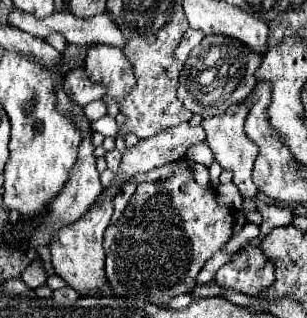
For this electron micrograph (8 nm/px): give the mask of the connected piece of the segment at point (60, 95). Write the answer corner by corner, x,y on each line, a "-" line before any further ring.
63,84
57,86
57,106
59,106
61,110
65,110
65,112
75,112
75,118
81,122
83,142
81,142
81,146
79,146
79,158
77,158
77,162
75,162
75,166
73,166
71,180
69,180
67,186
61,190
61,194
53,200
53,204
51,204
51,208
49,208
49,220
45,220
45,222
39,226
39,230
33,232
33,236
31,236
31,240
29,240
29,250
37,250
39,246
45,246
45,244
49,242
49,236
51,236
51,234
55,234
57,230
65,228
67,224
77,222
77,220
87,212
87,208
99,198
99,194
103,192
103,186
101,186
101,182
99,182
99,172
97,172
97,168
95,168
95,156
93,156
89,120
83,116
83,108
77,106
77,104
73,104
73,102
69,100
69,96
63,92

